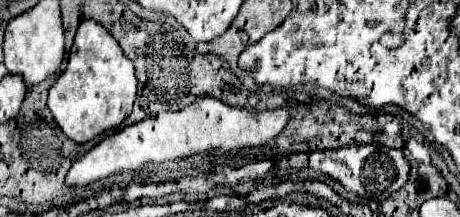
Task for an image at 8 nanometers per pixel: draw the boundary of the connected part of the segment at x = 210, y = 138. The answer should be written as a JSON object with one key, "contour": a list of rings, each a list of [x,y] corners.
{"contour":[[[199,95],[191,105],[179,111],[161,111],[157,115],[145,117],[133,125],[123,127],[121,131],[107,135],[99,145],[87,151],[79,161],[73,163],[67,185],[89,185],[97,179],[109,177],[125,169],[141,169],[145,163],[161,165],[177,159],[185,159],[193,153],[213,151],[223,147],[225,151],[237,151],[247,145],[263,145],[271,137],[277,137],[289,121],[287,109],[271,111],[247,111],[239,107],[229,107],[213,95]]]}

